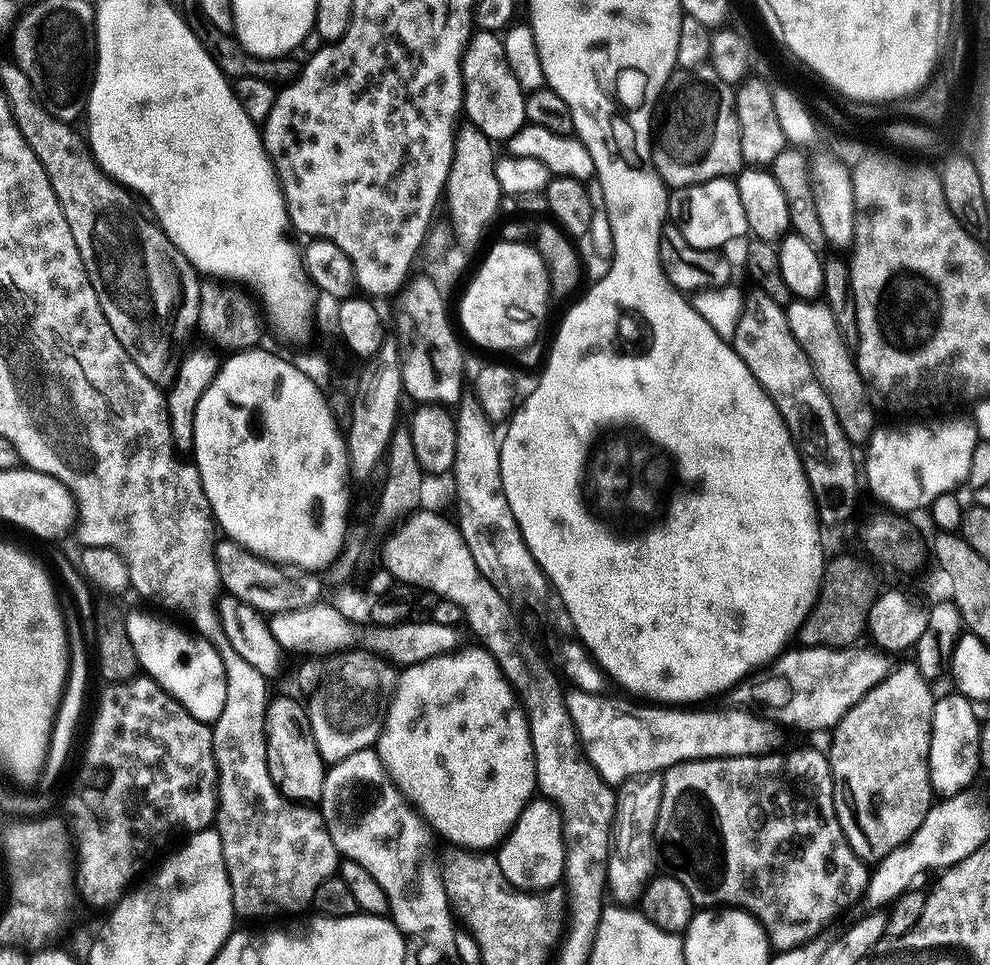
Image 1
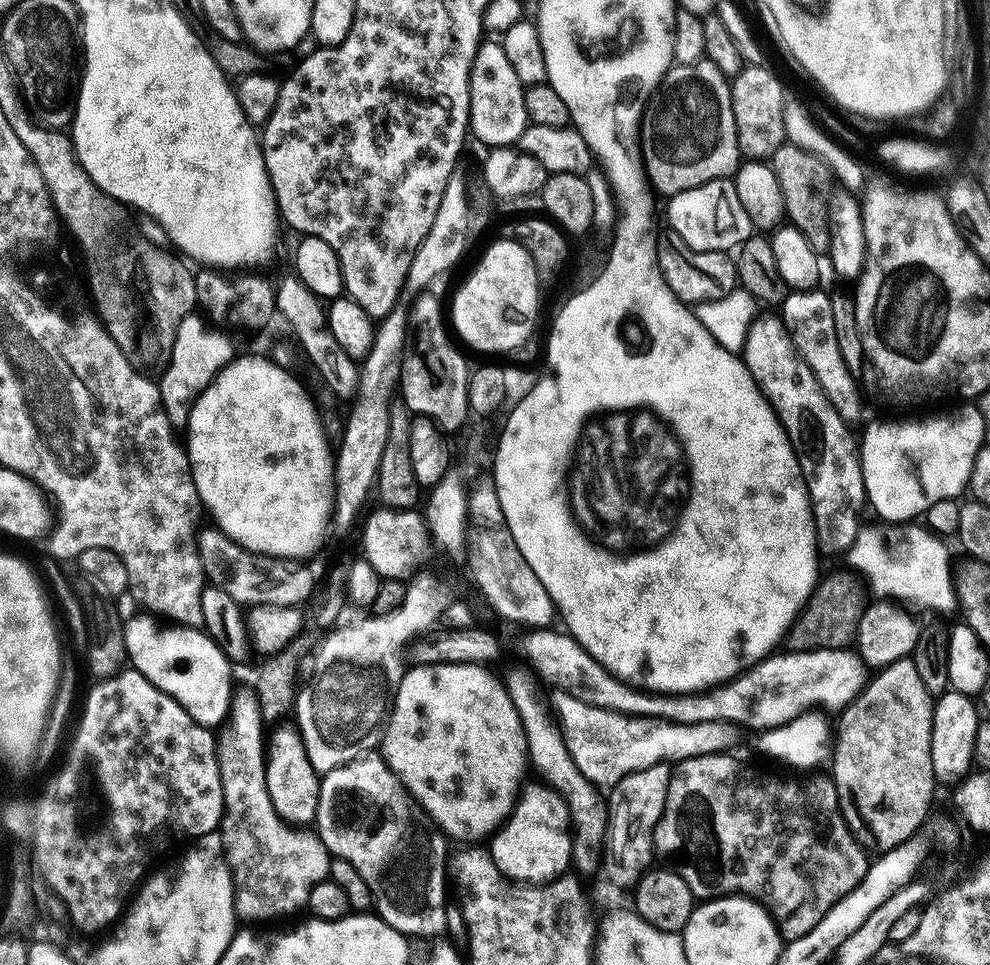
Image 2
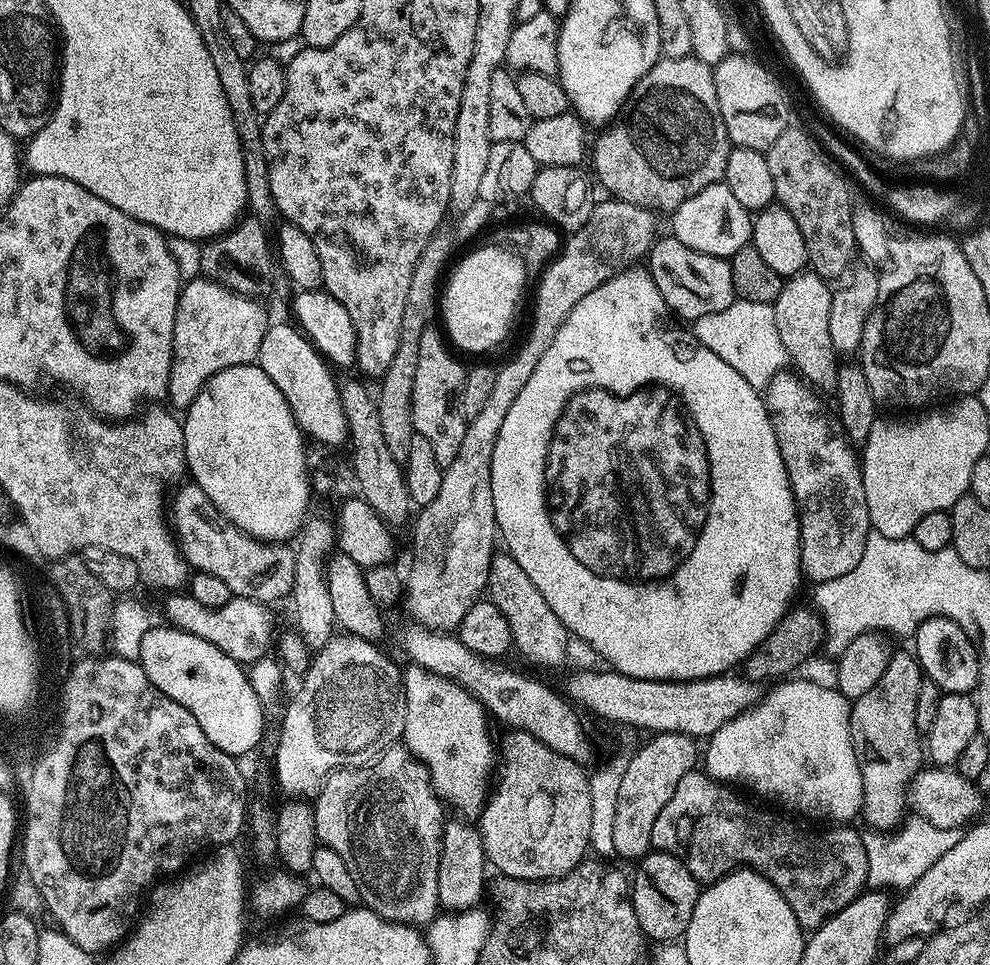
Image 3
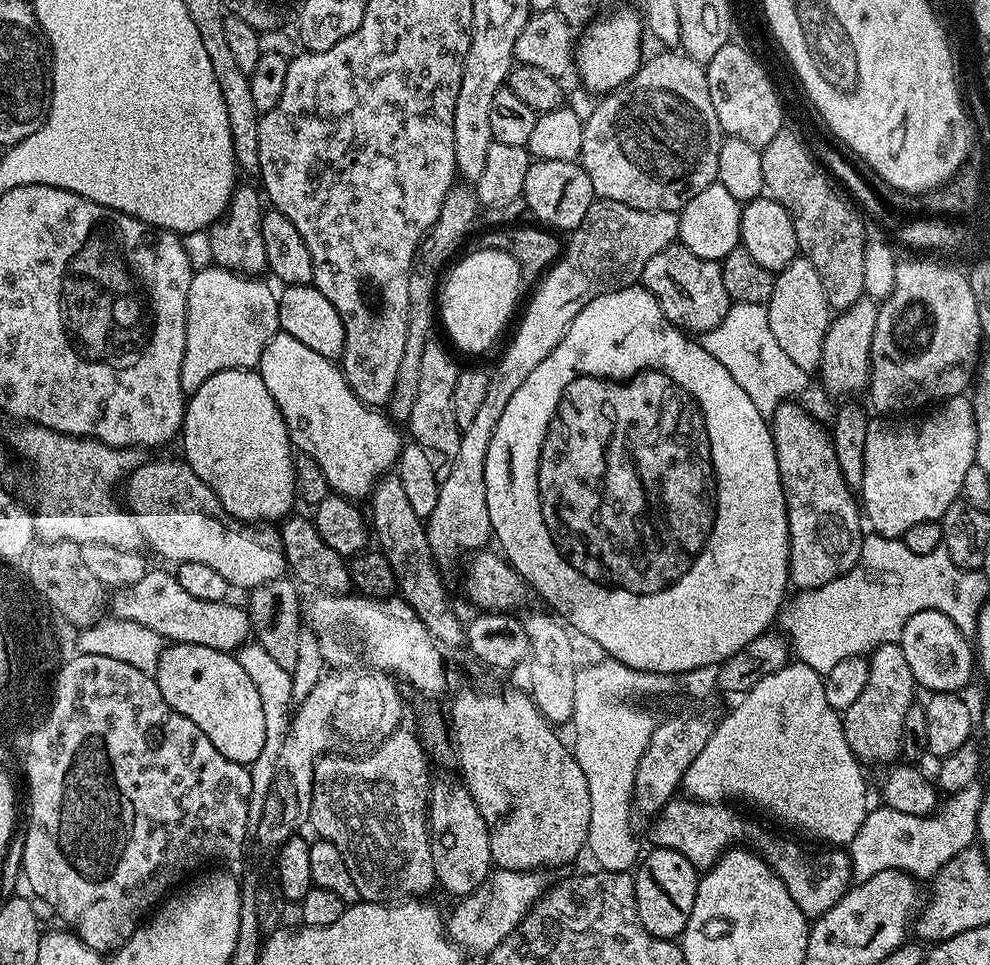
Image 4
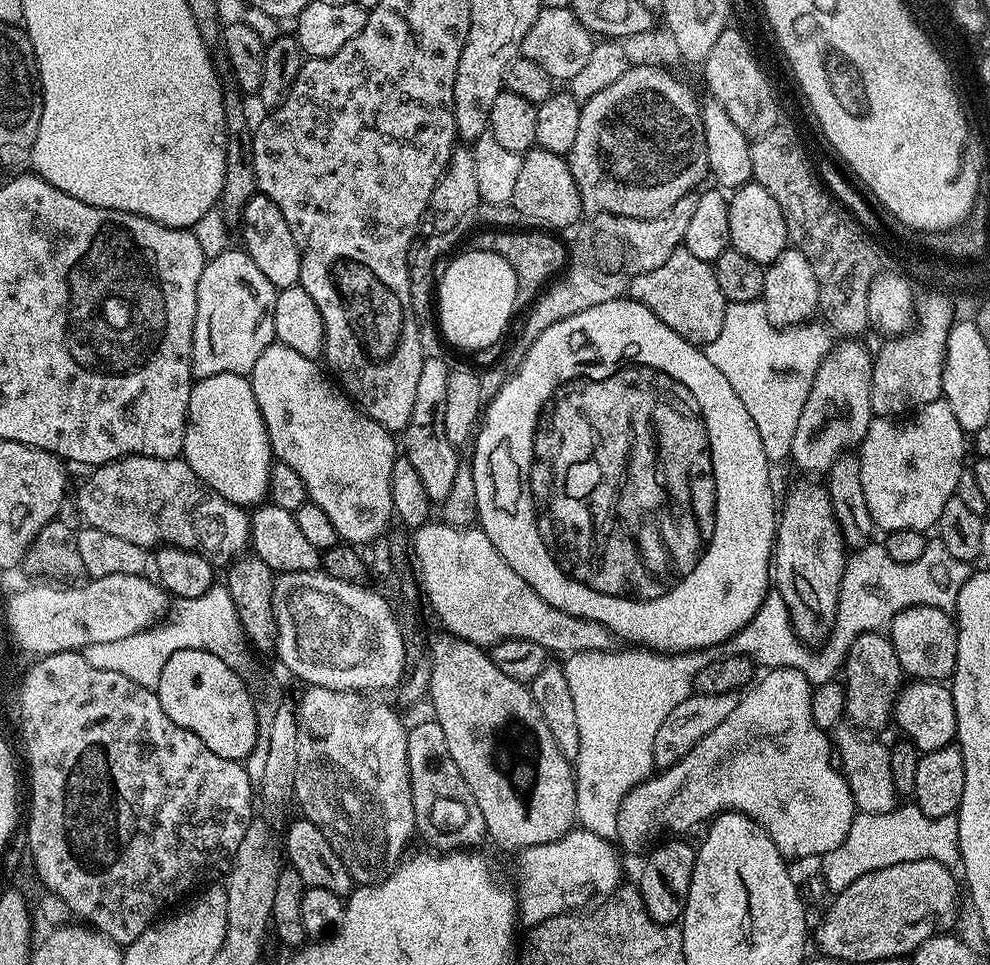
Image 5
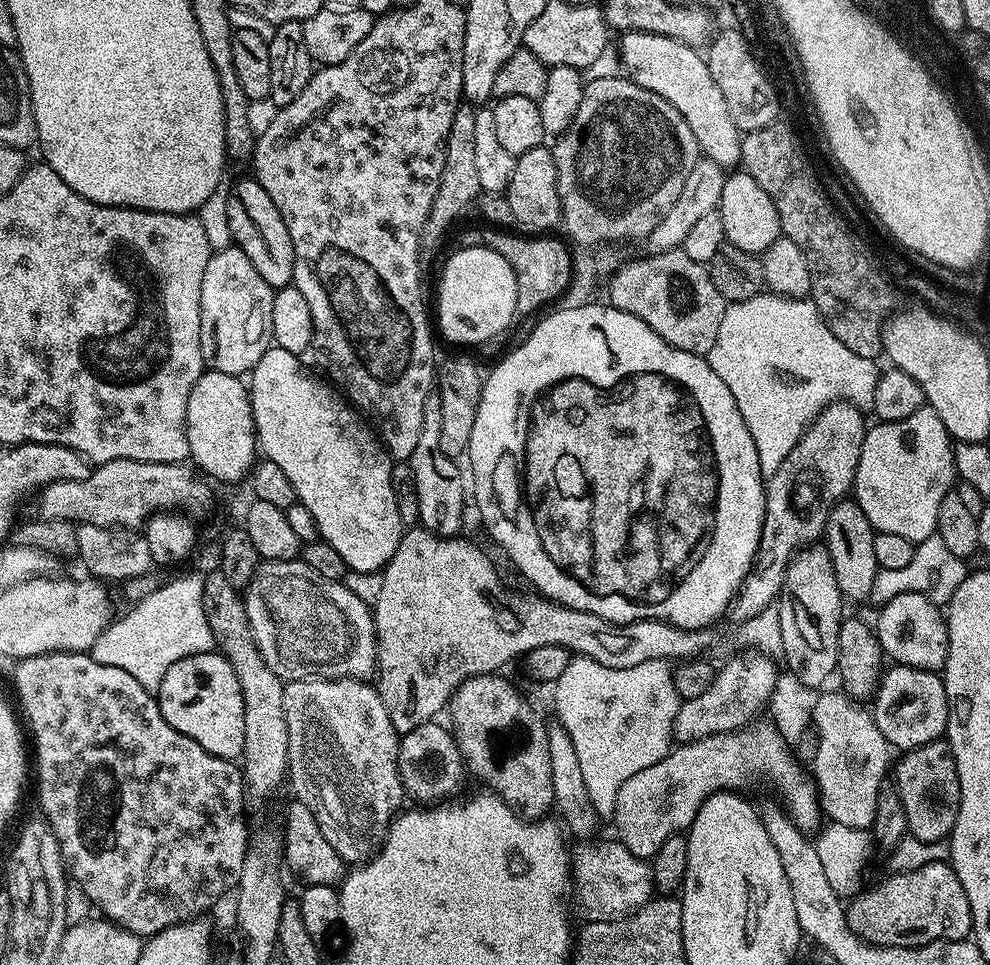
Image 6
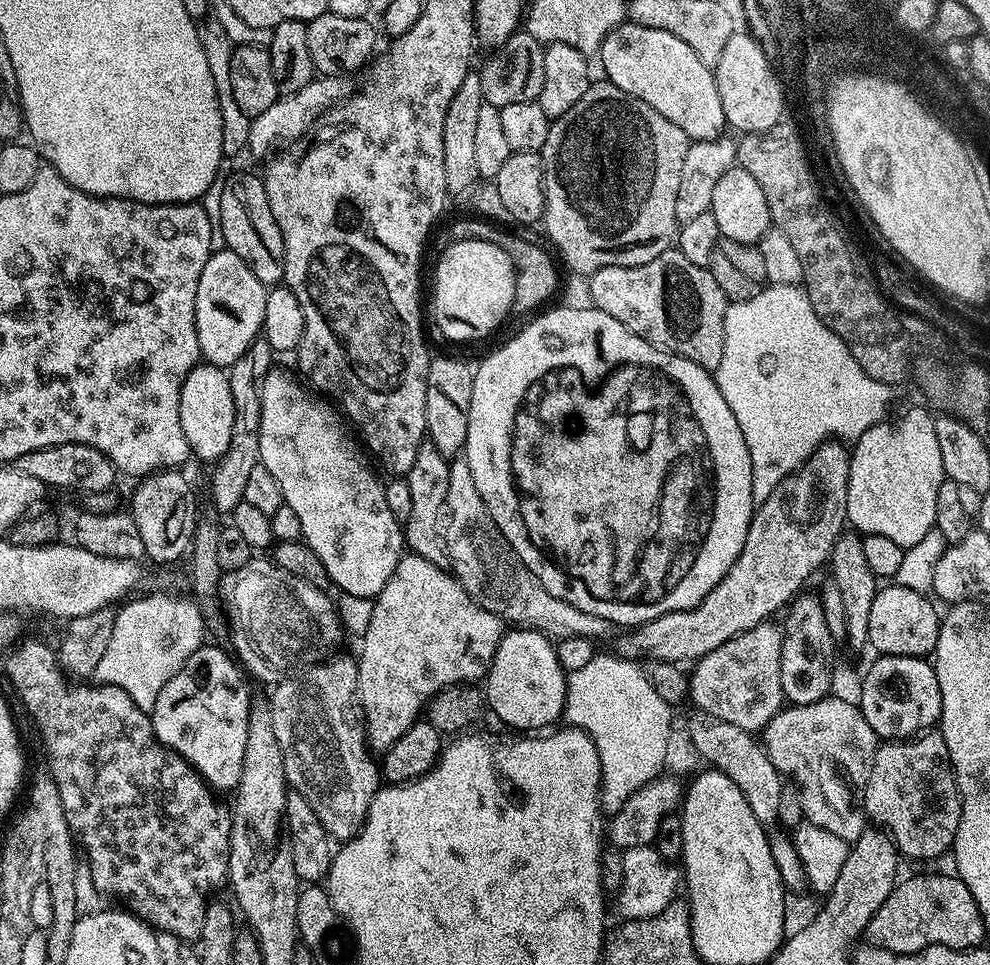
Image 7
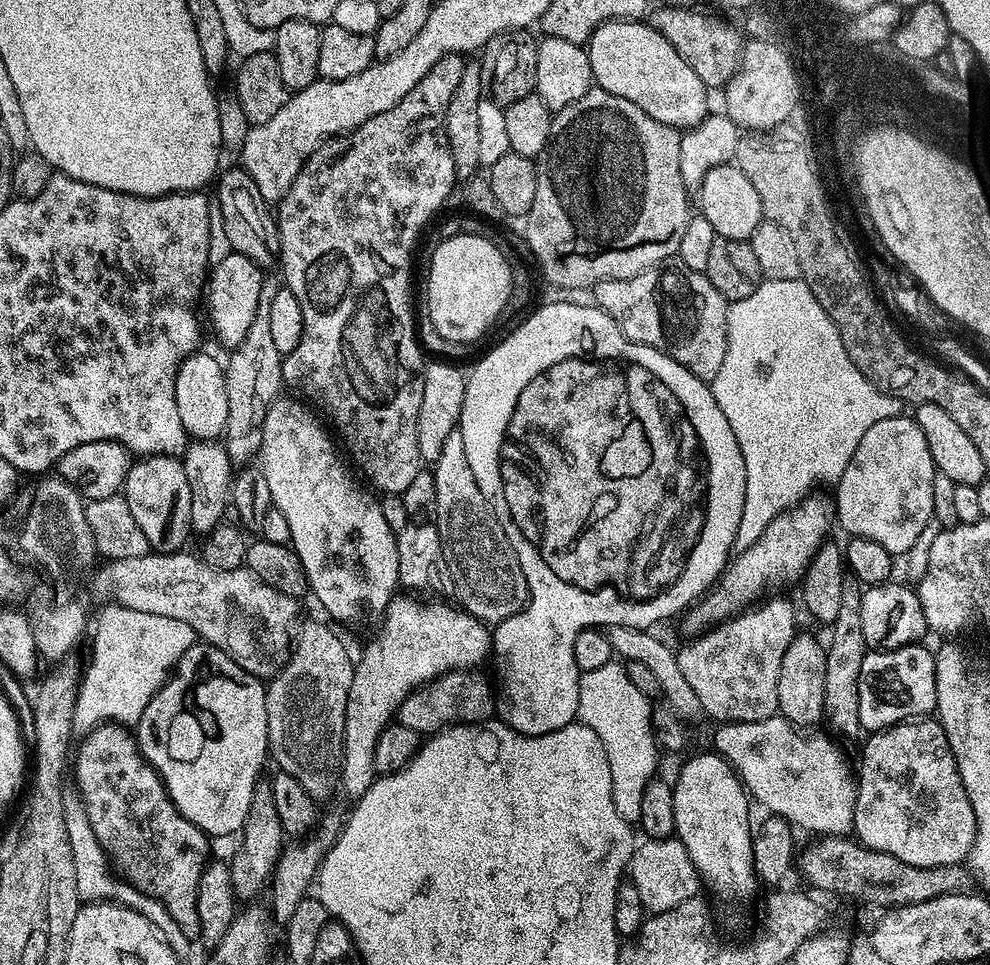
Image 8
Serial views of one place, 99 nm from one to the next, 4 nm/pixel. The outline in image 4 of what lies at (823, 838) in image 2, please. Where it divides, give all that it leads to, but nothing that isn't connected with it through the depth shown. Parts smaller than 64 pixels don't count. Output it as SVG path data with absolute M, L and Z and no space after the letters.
M673 798L660 809L652 824L652 844L657 848L673 848L678 854L690 858L698 870L707 870L733 846L747 846L762 857L778 874L778 878L790 890L794 906L802 914L815 918L826 914L848 891L853 883L852 860L847 851L836 846L821 847L821 852L811 852L784 836L775 836L747 820L740 812L727 808L728 804L691 798Z

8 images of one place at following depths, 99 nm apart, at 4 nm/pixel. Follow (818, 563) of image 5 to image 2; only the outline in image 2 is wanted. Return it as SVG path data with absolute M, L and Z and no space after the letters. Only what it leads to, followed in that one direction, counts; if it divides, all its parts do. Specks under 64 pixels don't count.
M779 315L753 321L742 349L742 359L755 378L756 387L763 392L772 409L776 411L780 425L784 427L784 433L788 435L788 440L796 452L800 474L804 477L804 485L808 487L808 502L812 506L812 526L816 535L817 553L821 557L843 557L852 549L854 538L862 526L860 511L865 511L866 508L860 449L857 437L852 437L852 432L848 429L851 428L849 421L840 417L838 410L834 410L834 406L826 398L822 386L818 386L818 378L814 378L804 359L793 348L792 339L788 337L788 331L784 329L783 319Z

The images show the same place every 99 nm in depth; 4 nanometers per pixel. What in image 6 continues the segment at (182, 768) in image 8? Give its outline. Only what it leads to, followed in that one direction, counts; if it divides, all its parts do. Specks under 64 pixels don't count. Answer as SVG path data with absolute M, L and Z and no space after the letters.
M203 652L182 658L166 670L158 693L162 718L186 738L194 738L202 750L235 761L244 751L244 703L238 678L219 652Z

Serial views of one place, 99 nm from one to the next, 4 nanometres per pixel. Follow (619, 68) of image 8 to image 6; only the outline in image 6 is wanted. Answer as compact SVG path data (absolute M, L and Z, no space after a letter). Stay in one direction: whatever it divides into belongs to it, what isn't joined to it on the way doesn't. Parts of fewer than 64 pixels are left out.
M625 32L619 40L627 79L666 98L686 118L686 126L694 133L701 153L722 169L735 169L740 164L742 134L734 126L734 118L730 118L726 98L722 98L722 90L718 90L718 82L710 74L707 59L681 40L649 32Z

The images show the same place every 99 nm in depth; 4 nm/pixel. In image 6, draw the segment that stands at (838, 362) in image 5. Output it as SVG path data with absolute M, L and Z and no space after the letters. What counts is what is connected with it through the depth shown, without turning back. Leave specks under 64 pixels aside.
M837 400L834 404L827 404L816 416L814 423L802 434L798 446L786 454L786 462L774 470L774 474L767 477L764 493L764 525L758 542L756 557L744 585L736 593L732 601L730 616L739 622L754 618L754 614L762 614L762 610L773 607L777 603L784 575L788 563L796 557L796 553L819 541L824 534L824 527L839 500L845 499L853 491L858 458L862 458L862 442L866 431L864 424L865 413L846 400Z

